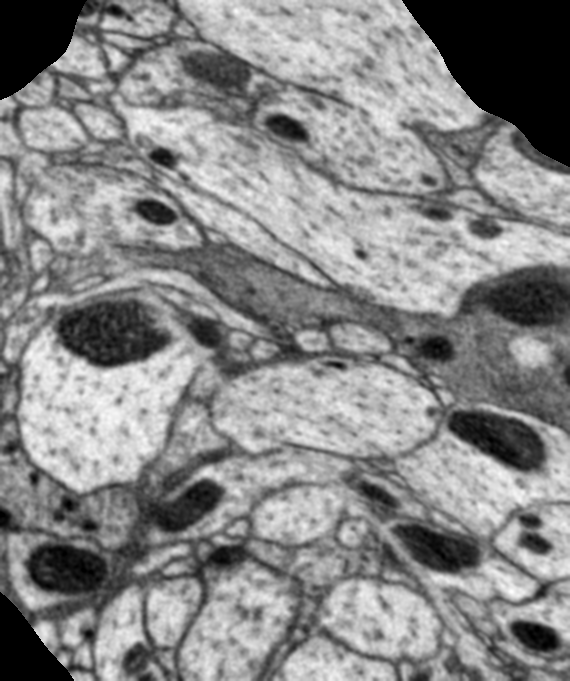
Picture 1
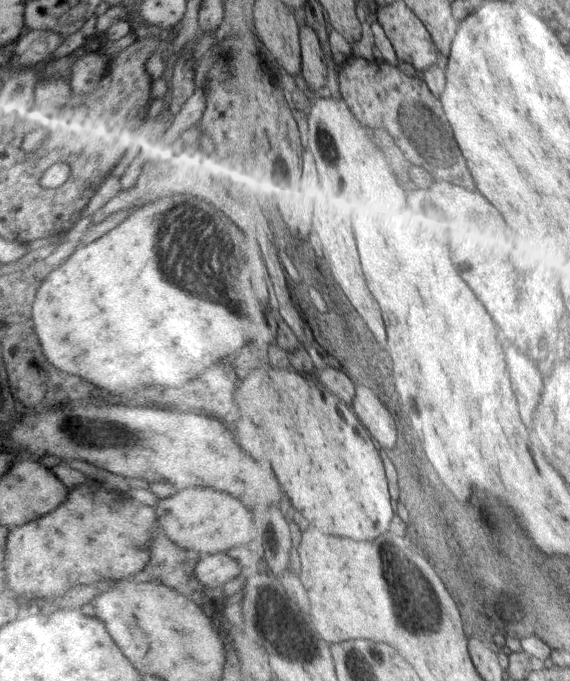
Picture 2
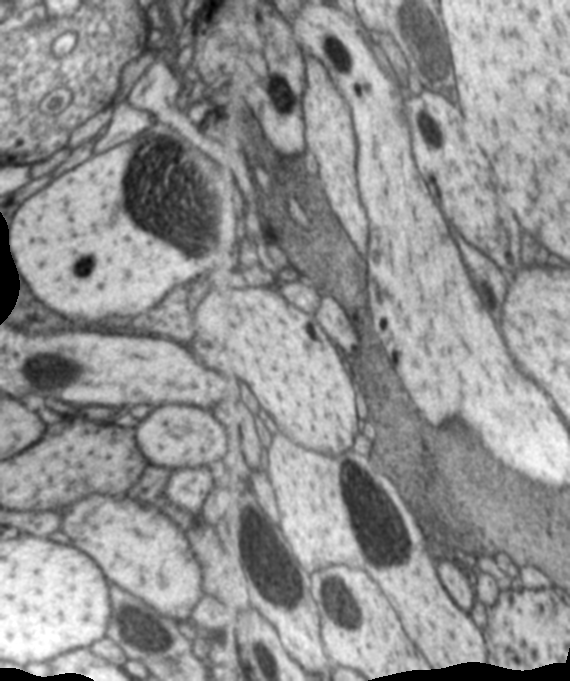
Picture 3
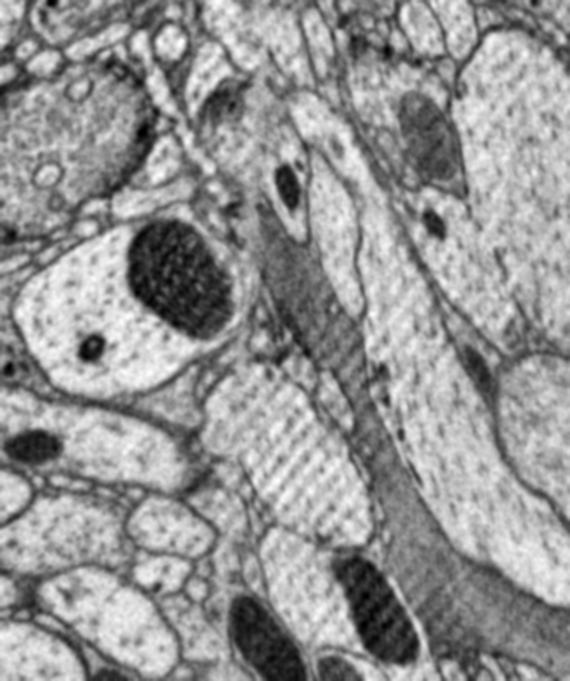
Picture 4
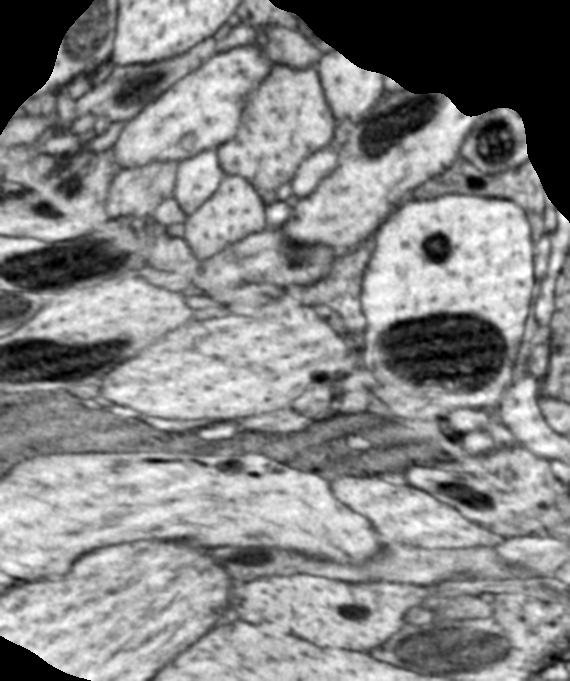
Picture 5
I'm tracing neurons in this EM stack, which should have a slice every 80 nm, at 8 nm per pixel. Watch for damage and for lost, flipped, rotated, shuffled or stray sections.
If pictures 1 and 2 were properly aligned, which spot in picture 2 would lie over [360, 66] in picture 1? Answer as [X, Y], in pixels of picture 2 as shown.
[557, 221]

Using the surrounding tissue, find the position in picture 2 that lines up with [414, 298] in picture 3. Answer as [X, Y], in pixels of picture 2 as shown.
[433, 380]

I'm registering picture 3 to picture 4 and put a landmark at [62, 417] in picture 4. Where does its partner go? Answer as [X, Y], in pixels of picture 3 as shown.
[49, 342]

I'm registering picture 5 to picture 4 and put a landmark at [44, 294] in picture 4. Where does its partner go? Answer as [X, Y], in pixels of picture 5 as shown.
[504, 249]

